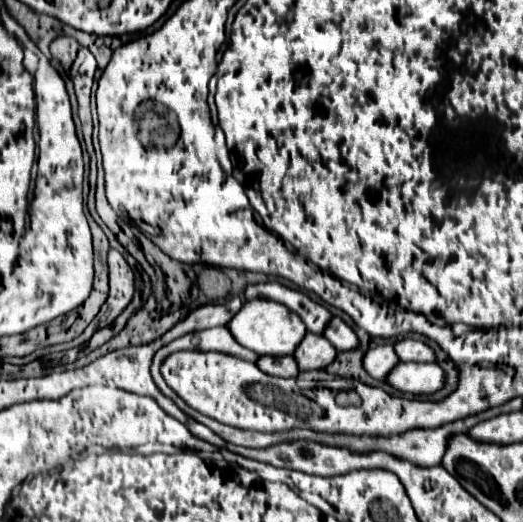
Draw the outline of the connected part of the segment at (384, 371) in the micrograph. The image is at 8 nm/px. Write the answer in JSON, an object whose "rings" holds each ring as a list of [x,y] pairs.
{"rings":[[[379,345],[375,349],[369,349],[363,359],[363,367],[367,369],[367,373],[379,381],[385,381],[397,363],[399,357],[391,345]]]}

